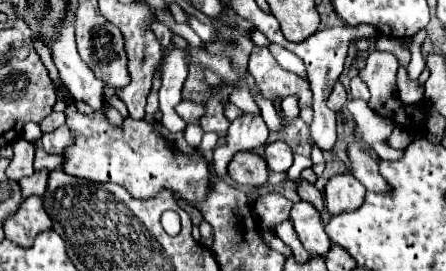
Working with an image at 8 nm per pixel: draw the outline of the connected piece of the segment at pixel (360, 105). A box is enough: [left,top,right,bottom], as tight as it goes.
[349,100,403,160]

